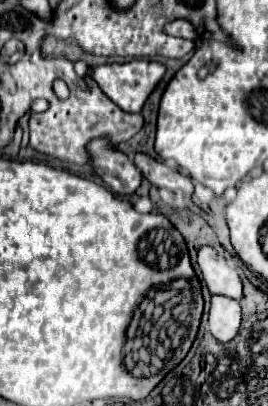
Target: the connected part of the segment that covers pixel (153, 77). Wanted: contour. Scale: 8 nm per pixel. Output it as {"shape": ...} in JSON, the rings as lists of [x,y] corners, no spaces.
{"shape":[[[132,60],[126,64],[104,64],[90,70],[100,90],[122,110],[140,112],[154,86],[164,76],[164,66],[154,60]]]}

